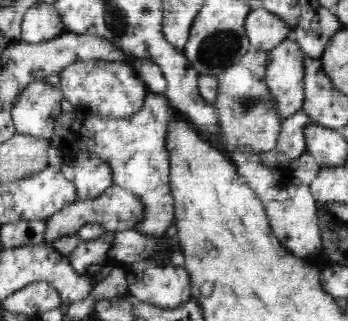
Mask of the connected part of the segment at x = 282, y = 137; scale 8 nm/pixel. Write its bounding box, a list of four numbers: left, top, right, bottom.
[274,112,309,160]

